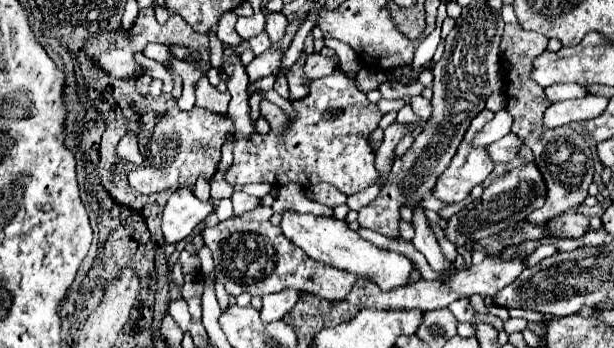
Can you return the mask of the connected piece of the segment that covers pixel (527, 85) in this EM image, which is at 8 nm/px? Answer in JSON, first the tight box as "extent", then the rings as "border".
{"extent":[501,26,593,226],"border":[[[505,26],[503,42],[501,42],[501,58],[509,70],[505,68],[505,82],[507,82],[507,112],[513,116],[513,128],[515,132],[535,154],[535,164],[539,170],[543,170],[543,178],[547,182],[547,202],[543,208],[531,212],[525,222],[543,226],[551,218],[563,214],[571,206],[579,206],[587,198],[587,188],[593,182],[593,152],[589,144],[585,142],[585,136],[575,132],[571,126],[561,126],[555,130],[543,128],[543,110],[551,104],[545,98],[543,88],[531,80],[531,62],[533,58],[547,48],[547,38],[539,32],[527,32],[519,26]]]}

